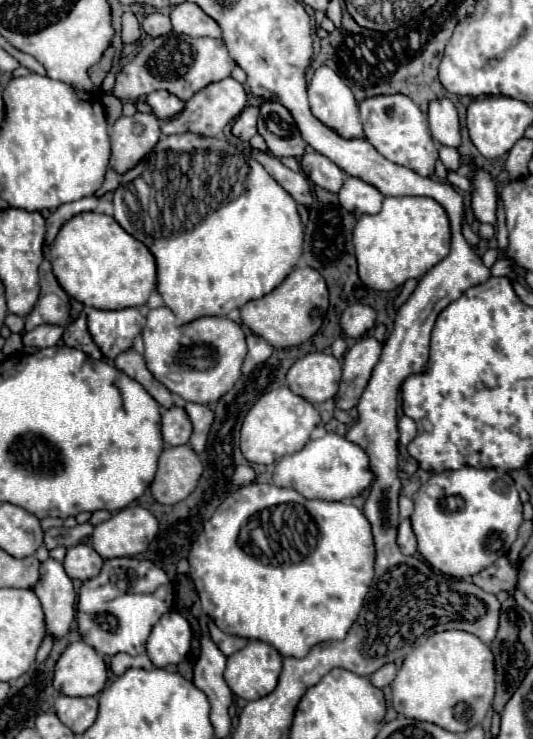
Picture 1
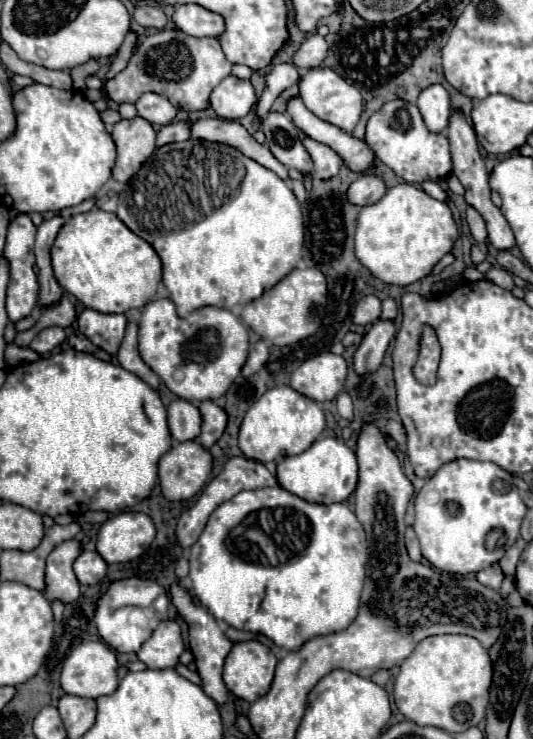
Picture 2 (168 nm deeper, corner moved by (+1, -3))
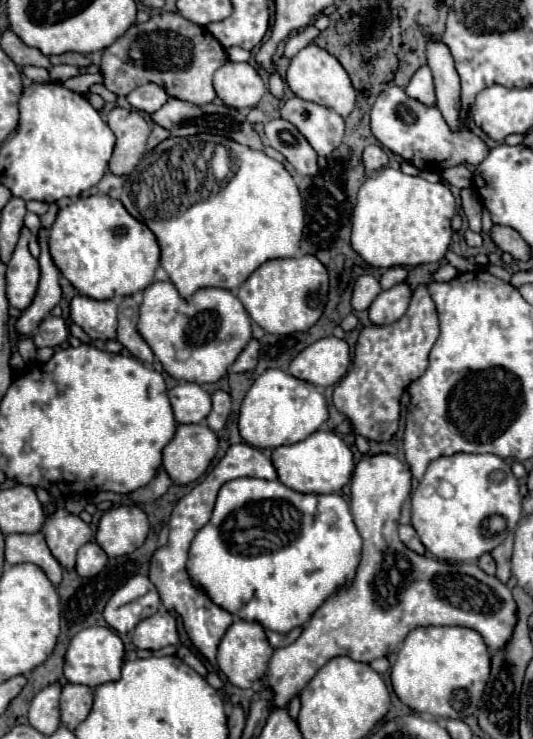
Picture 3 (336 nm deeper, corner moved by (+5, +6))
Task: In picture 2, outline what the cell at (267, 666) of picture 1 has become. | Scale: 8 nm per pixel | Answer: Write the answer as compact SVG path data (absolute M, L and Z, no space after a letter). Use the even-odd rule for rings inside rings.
M241 641L233 645L225 659L223 681L233 695L245 701L257 701L269 691L275 665L277 657L267 645L259 641Z

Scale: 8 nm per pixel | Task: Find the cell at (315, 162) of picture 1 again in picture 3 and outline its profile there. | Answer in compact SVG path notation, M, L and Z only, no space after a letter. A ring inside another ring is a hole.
M297 96L289 98L281 106L281 116L289 120L323 158L331 156L343 140L343 118L315 102L307 102Z

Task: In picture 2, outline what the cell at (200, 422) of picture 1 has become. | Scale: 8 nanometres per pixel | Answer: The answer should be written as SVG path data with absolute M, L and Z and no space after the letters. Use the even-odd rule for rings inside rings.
M201 401L199 409L203 415L203 427L201 427L199 441L201 445L205 445L205 449L209 449L211 445L215 445L221 439L227 427L227 413L223 407L215 405L213 401Z

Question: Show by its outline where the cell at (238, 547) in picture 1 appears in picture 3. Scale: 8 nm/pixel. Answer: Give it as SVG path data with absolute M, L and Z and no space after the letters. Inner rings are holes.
M237 478L221 486L211 520L193 538L187 572L193 584L201 588L213 600L213 604L225 610L233 608L233 612L237 612L237 616L243 620L253 620L273 632L287 634L289 630L303 626L313 616L313 612L333 592L337 592L337 588L341 588L341 584L349 584L349 580L353 580L353 572L357 572L359 558L361 536L351 518L349 504L339 494L293 496L293 490L281 484L279 480ZM295 516L301 518L297 522L303 522L303 530L293 528ZM245 592L249 592L249 600L245 600L243 608L237 608Z

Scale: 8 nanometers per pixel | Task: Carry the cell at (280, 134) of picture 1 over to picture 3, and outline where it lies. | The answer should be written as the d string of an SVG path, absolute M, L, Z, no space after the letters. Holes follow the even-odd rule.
M273 118L265 124L263 132L267 144L281 152L297 174L301 176L317 174L317 152L293 124L289 124L285 118Z

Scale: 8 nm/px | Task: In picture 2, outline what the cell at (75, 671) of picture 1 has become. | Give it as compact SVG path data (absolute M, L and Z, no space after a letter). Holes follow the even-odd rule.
M85 641L79 643L71 655L65 659L61 669L61 687L69 695L77 697L91 697L97 699L101 695L109 695L117 689L119 677L117 677L117 653L103 641Z

